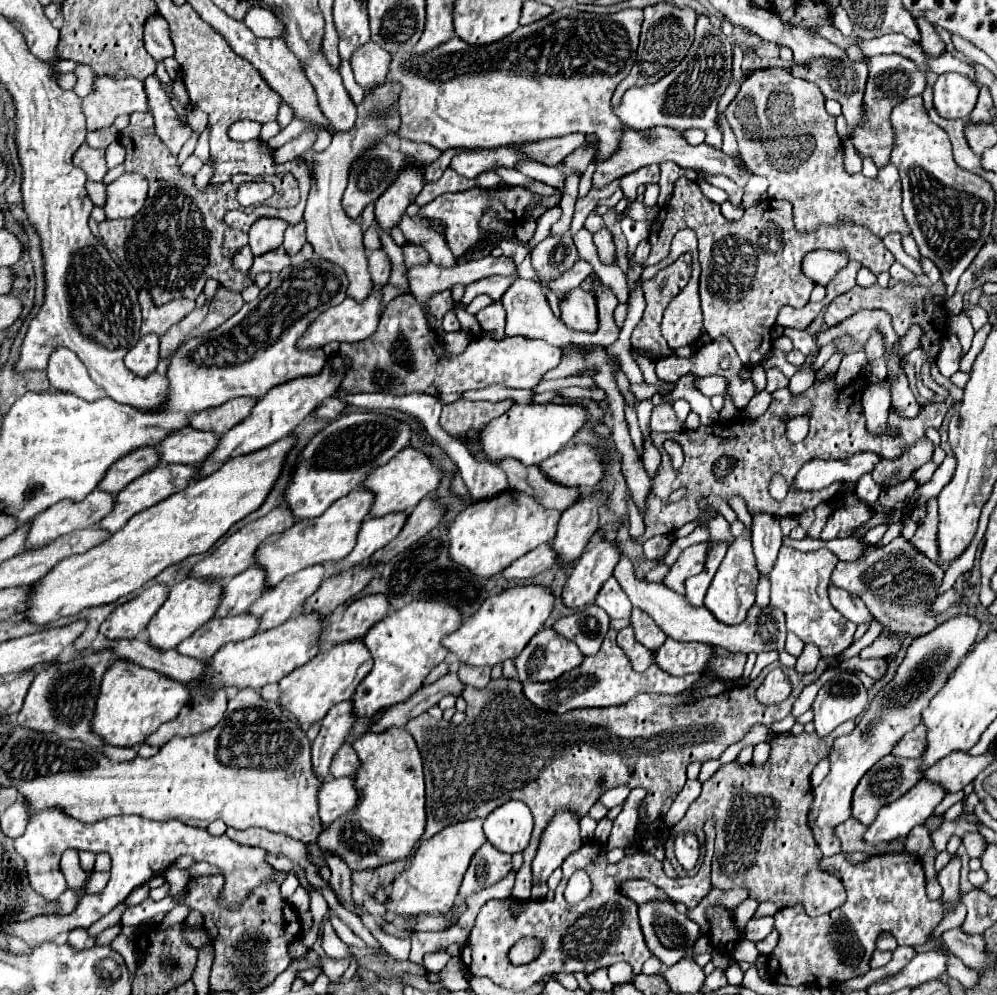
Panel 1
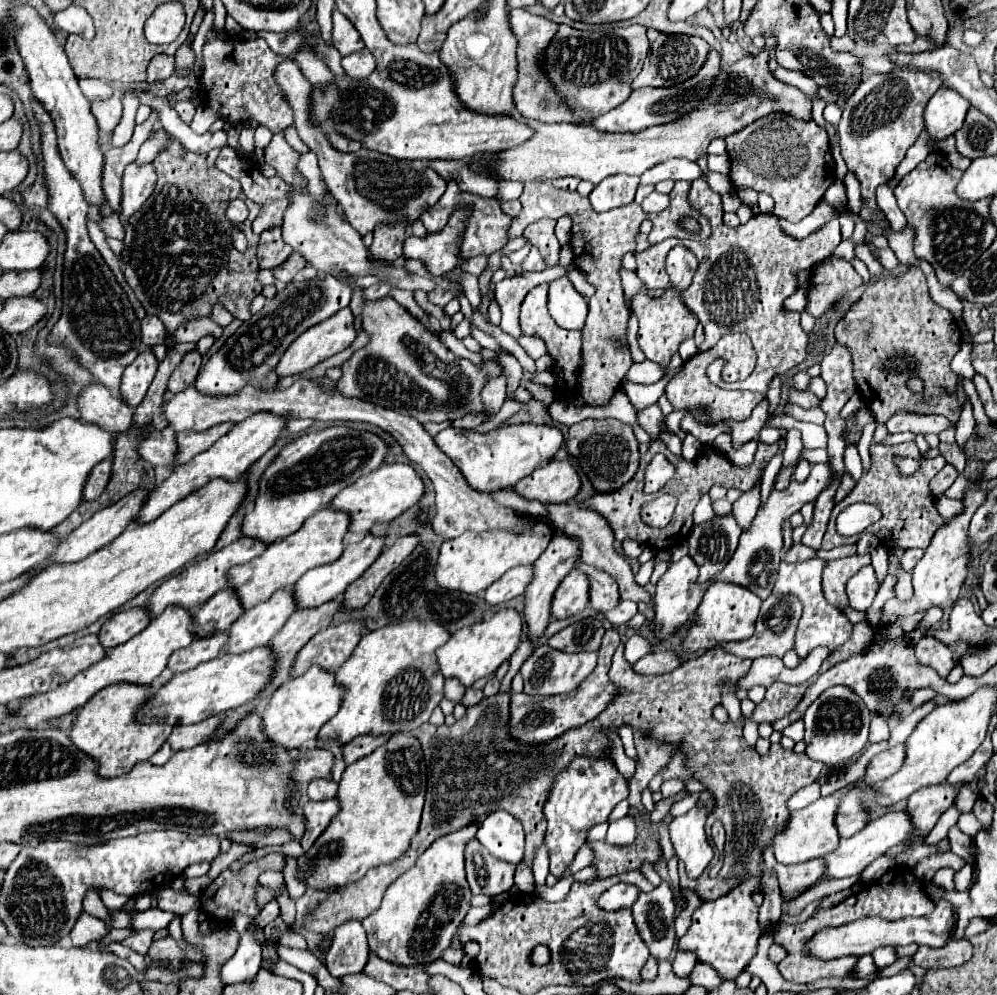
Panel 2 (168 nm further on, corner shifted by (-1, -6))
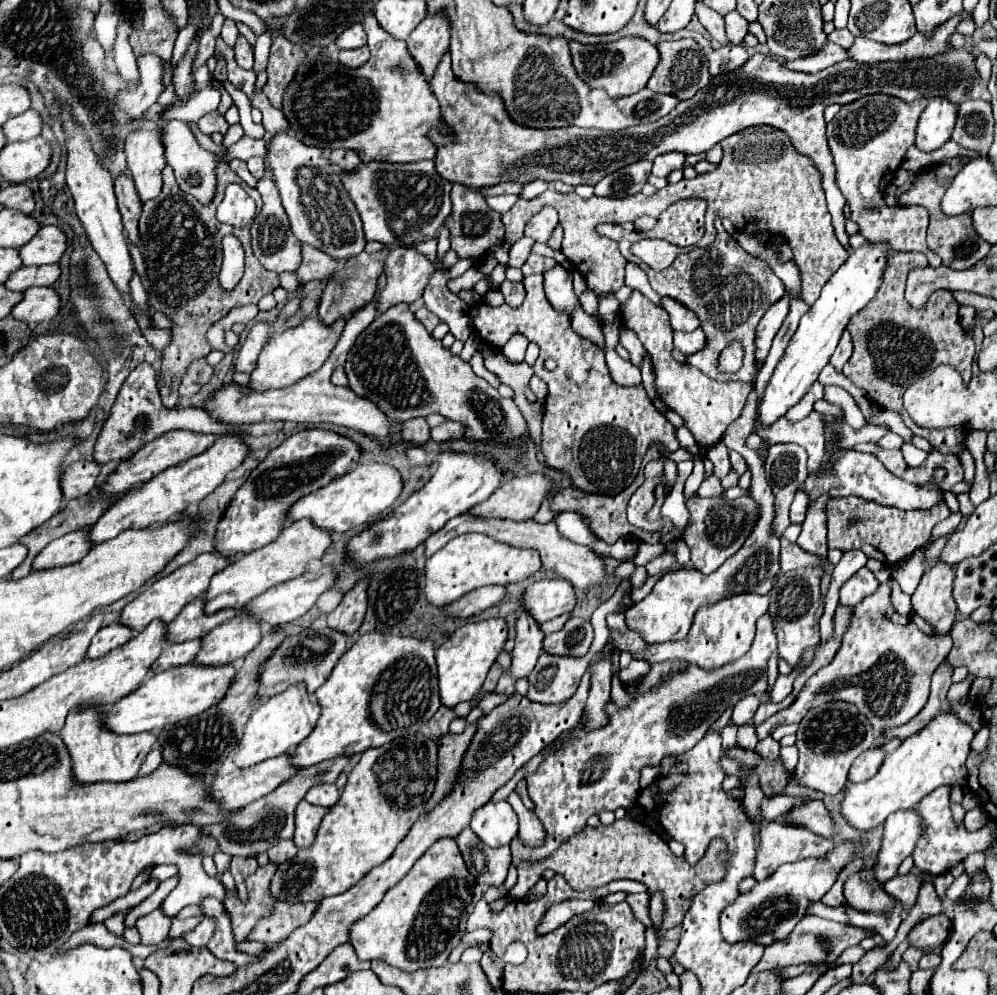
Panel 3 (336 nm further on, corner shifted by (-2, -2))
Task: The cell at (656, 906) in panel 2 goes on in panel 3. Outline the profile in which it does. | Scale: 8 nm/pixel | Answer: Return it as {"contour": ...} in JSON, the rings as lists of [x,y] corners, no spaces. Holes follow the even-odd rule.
{"contour":[[[641,892],[641,894],[629,894],[627,896],[629,906],[633,908],[633,914],[639,922],[643,922],[647,928],[653,928],[651,918],[649,918],[649,894]]]}

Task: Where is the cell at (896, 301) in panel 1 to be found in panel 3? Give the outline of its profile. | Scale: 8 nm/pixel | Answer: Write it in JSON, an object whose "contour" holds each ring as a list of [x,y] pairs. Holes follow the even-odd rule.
{"contour":[[[893,252],[887,260],[887,270],[883,274],[883,284],[879,286],[875,298],[859,310],[851,322],[847,324],[847,330],[853,338],[853,356],[843,366],[843,374],[857,386],[867,392],[867,398],[875,402],[881,410],[893,410],[901,414],[905,426],[915,434],[927,438],[933,446],[957,446],[965,440],[965,430],[955,428],[943,428],[943,430],[927,430],[921,426],[915,426],[911,422],[909,414],[903,408],[903,392],[911,382],[917,382],[919,378],[931,374],[941,364],[947,364],[955,368],[963,382],[971,380],[971,362],[975,356],[975,344],[973,338],[969,338],[957,320],[959,302],[953,298],[949,290],[935,290],[927,304],[919,310],[911,308],[903,296],[905,280],[909,270],[927,266],[927,258],[921,252]],[[873,330],[873,354],[869,350],[869,336]]]}

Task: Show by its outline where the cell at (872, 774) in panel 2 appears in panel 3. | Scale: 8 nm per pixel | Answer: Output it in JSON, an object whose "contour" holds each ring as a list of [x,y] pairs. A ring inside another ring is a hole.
{"contour":[[[869,748],[865,750],[851,766],[849,780],[851,782],[865,782],[867,778],[875,776],[875,770],[879,770],[879,764],[883,764],[885,750],[883,748]]]}

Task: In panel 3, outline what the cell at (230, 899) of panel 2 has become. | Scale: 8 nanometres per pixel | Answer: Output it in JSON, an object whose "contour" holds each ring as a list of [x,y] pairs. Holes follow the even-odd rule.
{"contour":[[[235,856],[235,858],[231,860],[231,868],[229,868],[229,870],[231,870],[231,876],[233,876],[235,882],[237,882],[237,894],[239,894],[239,898],[243,898],[243,900],[247,902],[245,878],[257,870],[257,860],[255,860],[253,856],[247,856],[247,858]]]}

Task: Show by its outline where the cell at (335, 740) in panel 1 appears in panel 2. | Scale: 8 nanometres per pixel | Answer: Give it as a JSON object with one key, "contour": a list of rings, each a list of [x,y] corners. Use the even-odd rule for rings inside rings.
{"contour":[[[314,780],[308,784],[308,798],[310,800],[330,800],[338,794],[338,784],[332,780]]]}

